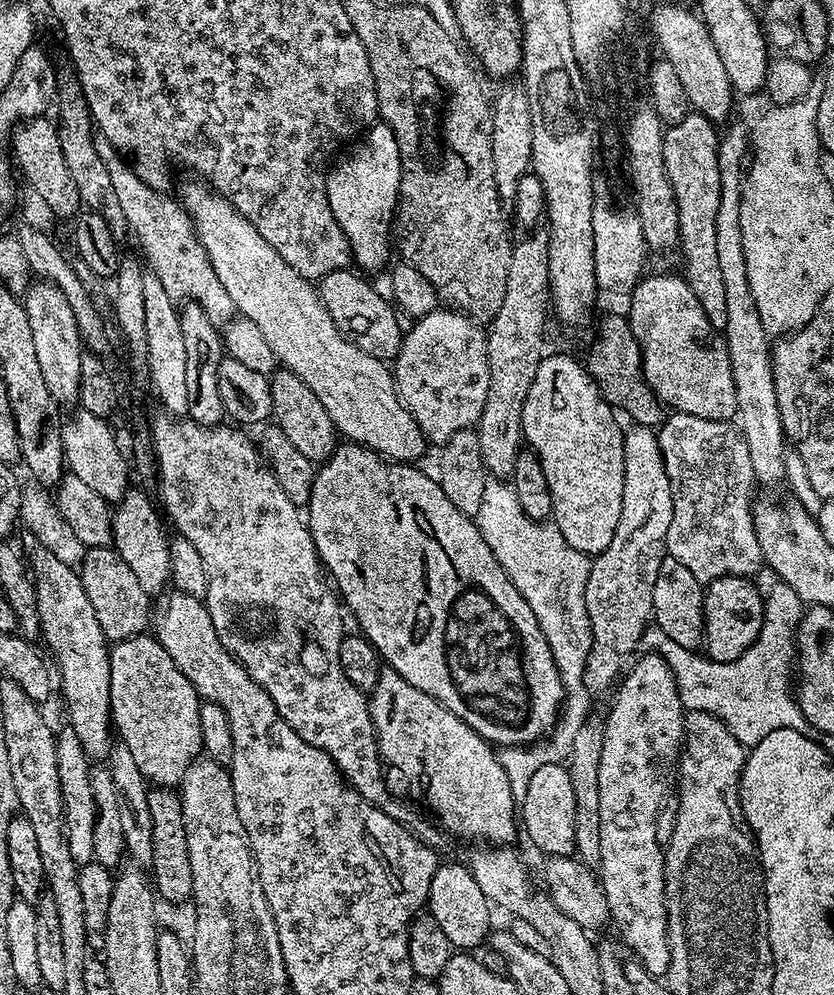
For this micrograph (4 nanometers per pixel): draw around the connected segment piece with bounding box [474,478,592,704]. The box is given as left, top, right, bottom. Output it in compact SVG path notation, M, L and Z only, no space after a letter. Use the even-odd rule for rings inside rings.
M488 478L485 482L485 488L482 490L482 502L478 507L478 512L474 517L476 528L482 534L486 546L498 558L502 570L514 582L518 594L526 598L530 610L534 610L534 618L538 618L538 626L542 626L542 634L546 634L546 642L554 654L554 662L560 667L560 676L564 679L564 688L572 688L576 696L576 704L580 704L580 688L586 684L586 672L580 668L580 660L587 663L588 657L584 655L584 648L592 648L588 645L588 631L590 618L586 614L586 582L592 569L592 560L585 552L574 550L566 538L556 528L555 523L535 520L522 510L518 502L518 494L512 489L511 483L504 484L500 478Z

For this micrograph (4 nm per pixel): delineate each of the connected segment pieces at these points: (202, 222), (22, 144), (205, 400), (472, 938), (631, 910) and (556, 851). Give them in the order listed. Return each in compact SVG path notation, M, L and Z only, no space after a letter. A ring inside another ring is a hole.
M194 184L185 190L182 204L194 225L194 235L205 248L214 272L218 274L219 281L233 299L235 311L250 318L250 322L254 322L254 326L262 330L277 361L294 374L298 374L302 382L306 382L318 402L326 406L326 414L330 414L332 425L345 441L360 444L393 462L416 462L424 452L426 437L400 399L393 369L385 361L366 354L366 350L362 350L347 336L342 335L334 326L334 318L330 318L313 281L299 276L290 265L282 262L282 258L278 258L266 238L262 238L262 234L254 230L252 223L241 212L237 212L233 204L223 196L214 194L211 187L200 184Z
M51 119L32 120L26 124L15 129L16 152L14 148L15 159L21 160L21 164L18 164L19 171L20 168L24 171L23 183L42 198L43 207L48 212L52 211L56 216L75 217L81 211L82 203L78 188L70 176L66 159L62 154L57 125Z
M188 302L179 309L182 326L182 343L186 346L186 398L187 419L207 428L215 428L225 419L226 413L218 390L218 370L222 359L222 336L200 305Z
M441 863L436 869L434 878L430 882L430 894L426 905L427 911L442 926L446 938L450 938L453 949L476 950L480 943L487 941L490 936L488 923L492 920L493 909L469 867L460 864Z
M647 654L628 672L628 677L620 684L620 689L616 692L616 697L612 700L612 709L608 712L608 717L602 720L604 737L602 738L602 758L598 761L598 818L600 819L600 837L602 846L600 847L600 862L598 865L598 879L602 890L606 894L606 902L610 906L610 920L620 931L622 939L628 943L628 948L635 959L642 962L642 966L651 976L661 978L667 977L670 966L670 946L668 945L668 915L666 914L666 902L664 901L664 849L661 841L656 841L656 815L660 812L660 807L664 804L664 791L669 791L670 784L664 781L664 772L659 768L660 764L660 744L679 745L684 738L684 718L686 709L680 702L680 695L676 689L676 680L672 676L672 671L668 668L660 656Z
M563 763L542 765L534 771L528 780L524 799L519 801L518 816L522 821L522 832L532 839L532 844L538 851L544 852L545 857L571 856L576 850L574 838L574 786L570 783L570 774Z

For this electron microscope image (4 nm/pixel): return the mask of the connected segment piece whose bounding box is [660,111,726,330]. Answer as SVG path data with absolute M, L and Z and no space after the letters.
M689 111L680 124L669 127L663 133L660 149L666 178L674 190L678 210L678 252L684 255L683 279L702 306L704 317L713 328L723 330L726 326L726 282L722 282L722 269L718 266L716 233L722 167L722 159L718 156L717 129L699 112Z

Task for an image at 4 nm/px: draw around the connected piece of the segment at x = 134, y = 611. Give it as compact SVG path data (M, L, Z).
M89 548L81 556L78 565L82 590L86 590L86 598L90 598L90 606L94 606L94 614L98 618L98 626L102 626L102 634L109 642L129 640L141 635L150 624L150 594L142 590L142 582L134 575L134 570L122 562L116 549Z

